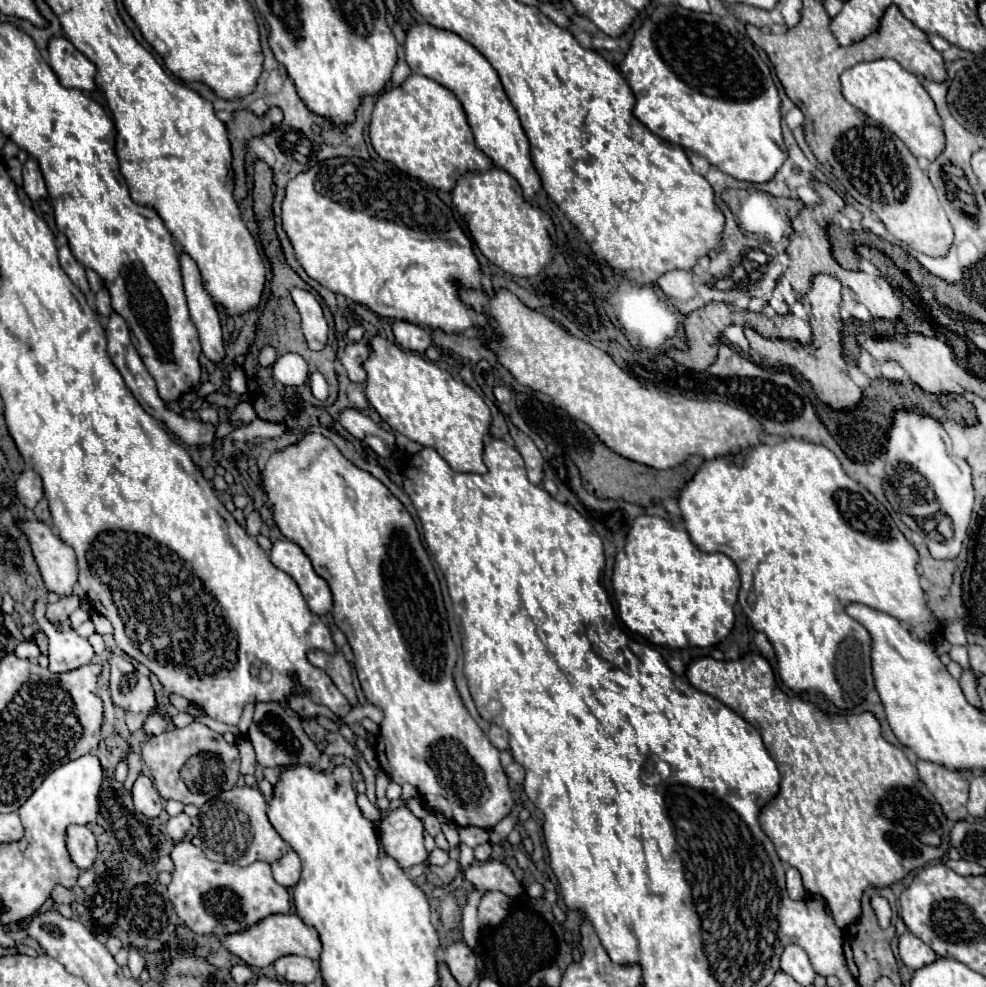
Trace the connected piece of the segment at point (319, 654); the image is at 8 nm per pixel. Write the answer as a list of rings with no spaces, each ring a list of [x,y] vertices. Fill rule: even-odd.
[[[314,650],[308,654],[308,660],[326,670],[326,674],[332,678],[332,682],[340,688],[340,692],[352,702],[356,704],[356,694],[354,694],[354,688],[352,688],[352,676],[350,676],[350,666],[348,662],[344,660],[344,654],[342,652],[334,652],[334,654],[328,654],[324,650]]]

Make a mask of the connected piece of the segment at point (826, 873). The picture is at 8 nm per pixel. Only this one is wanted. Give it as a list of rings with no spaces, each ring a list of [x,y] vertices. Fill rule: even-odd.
[[[748,652],[744,654],[740,660],[728,660],[728,662],[722,662],[722,660],[714,660],[710,656],[704,656],[704,658],[698,658],[696,662],[692,662],[686,670],[686,678],[688,682],[698,688],[700,692],[708,692],[710,696],[716,696],[722,704],[726,704],[728,708],[732,708],[738,716],[742,716],[746,722],[754,724],[764,740],[764,746],[766,748],[778,748],[778,766],[780,766],[780,774],[782,774],[782,780],[780,780],[780,790],[778,794],[760,810],[760,826],[762,830],[766,832],[766,836],[772,840],[778,856],[782,862],[794,866],[800,874],[802,874],[802,884],[808,892],[812,894],[820,894],[826,902],[828,902],[828,908],[830,908],[830,914],[834,916],[836,924],[840,928],[852,924],[852,920],[856,920],[856,916],[860,916],[860,896],[864,892],[864,888],[868,886],[890,886],[898,880],[902,880],[912,868],[920,868],[924,866],[926,862],[930,860],[940,860],[944,858],[944,854],[948,852],[950,848],[950,820],[944,816],[940,804],[936,802],[936,798],[930,794],[930,790],[924,786],[922,782],[922,788],[920,788],[920,776],[916,772],[916,768],[910,764],[910,760],[906,758],[906,754],[886,742],[882,738],[882,730],[880,730],[880,722],[876,720],[876,716],[872,712],[862,712],[862,714],[850,714],[850,716],[844,716],[844,714],[826,714],[822,712],[816,704],[808,702],[808,700],[802,700],[802,698],[796,698],[796,696],[788,696],[784,694],[778,686],[776,686],[776,680],[774,680],[774,672],[768,664],[768,660],[756,652]]]

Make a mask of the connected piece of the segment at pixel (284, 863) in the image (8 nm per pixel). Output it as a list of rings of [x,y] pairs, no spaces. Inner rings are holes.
[[[288,850],[280,860],[272,864],[272,874],[278,884],[284,888],[292,888],[300,878],[300,858],[294,850]]]

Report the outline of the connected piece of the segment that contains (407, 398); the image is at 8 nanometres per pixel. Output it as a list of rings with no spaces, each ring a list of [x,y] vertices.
[[[382,336],[370,340],[370,356],[362,368],[368,374],[366,398],[384,422],[406,438],[438,450],[456,472],[486,472],[482,448],[490,434],[490,410],[468,384],[454,380],[434,362],[420,354],[406,352]]]

